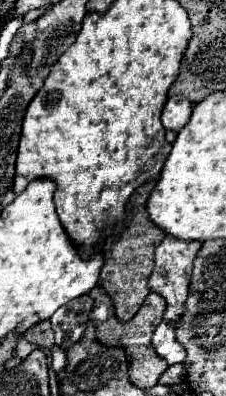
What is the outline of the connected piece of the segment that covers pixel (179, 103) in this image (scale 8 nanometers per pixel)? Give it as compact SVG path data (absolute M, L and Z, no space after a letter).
M171 96L161 112L161 122L167 130L181 130L191 116L191 102L183 96Z

